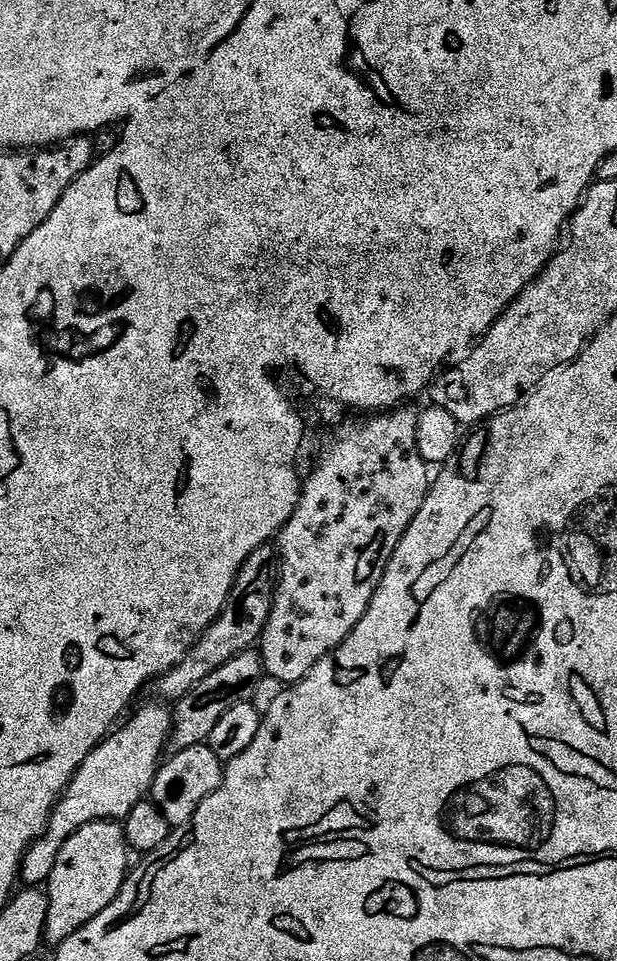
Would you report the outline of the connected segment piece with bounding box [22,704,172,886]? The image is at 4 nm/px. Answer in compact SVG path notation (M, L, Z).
M160 704L138 708L131 713L132 721L129 724L121 723L104 743L98 745L68 783L68 788L52 812L47 832L35 840L30 851L24 855L22 880L25 885L47 885L62 846L82 826L99 820L122 822L130 810L134 810L134 806L138 806L138 802L151 793L156 771L160 769L162 757L170 744L172 712Z

